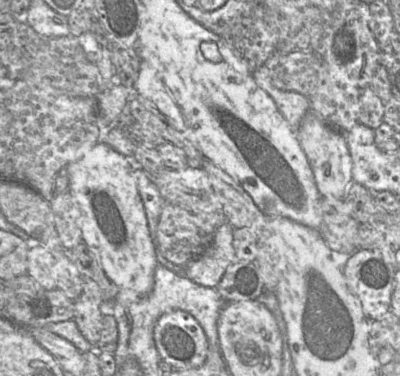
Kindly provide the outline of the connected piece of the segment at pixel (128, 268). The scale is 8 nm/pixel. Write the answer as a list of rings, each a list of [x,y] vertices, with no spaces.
[[[99,141],[82,158],[66,166],[69,175],[68,191],[80,210],[83,242],[96,252],[107,277],[120,290],[131,290],[136,294],[146,295],[153,288],[154,272],[158,262],[144,204],[133,178],[133,166],[136,165],[131,159]]]

